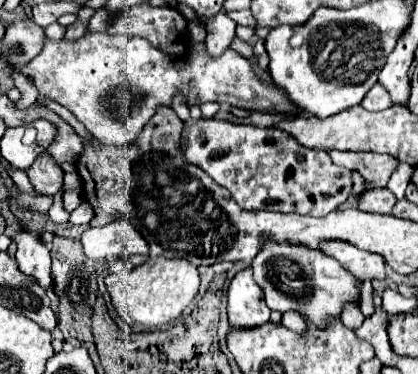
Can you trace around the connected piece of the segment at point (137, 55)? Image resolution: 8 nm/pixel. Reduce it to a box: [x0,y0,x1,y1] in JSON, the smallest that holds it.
[22,33,298,145]

